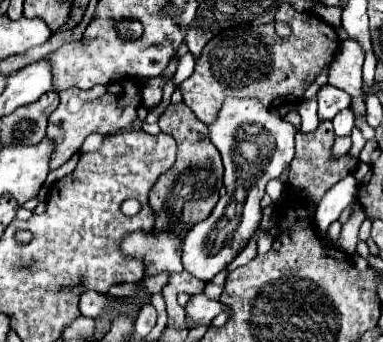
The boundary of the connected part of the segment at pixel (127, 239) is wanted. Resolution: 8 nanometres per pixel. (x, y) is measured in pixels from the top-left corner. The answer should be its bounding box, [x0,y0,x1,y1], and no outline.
[120,226,190,276]

